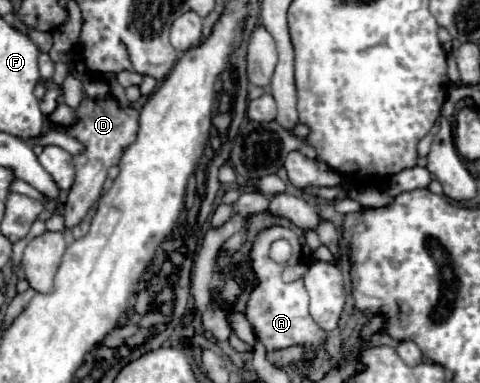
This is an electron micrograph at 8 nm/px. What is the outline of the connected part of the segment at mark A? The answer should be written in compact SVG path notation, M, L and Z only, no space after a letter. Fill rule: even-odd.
M270 227L266 231L262 231L250 251L250 265L254 267L254 275L258 279L258 287L254 287L254 291L250 293L250 301L248 301L248 321L252 323L252 327L256 329L260 341L264 343L264 347L268 351L274 349L282 349L288 345L296 345L302 343L306 347L310 347L312 351L306 353L306 357L314 357L318 345L324 341L324 333L320 331L320 327L314 323L314 319L308 313L308 295L304 289L302 281L294 281L294 283L284 283L282 281L282 271L290 265L296 265L300 261L300 253L302 247L298 243L298 237L294 231L286 229L286 227ZM278 239L286 239L292 245L292 255L286 263L276 263L270 259L268 249L274 241Z

